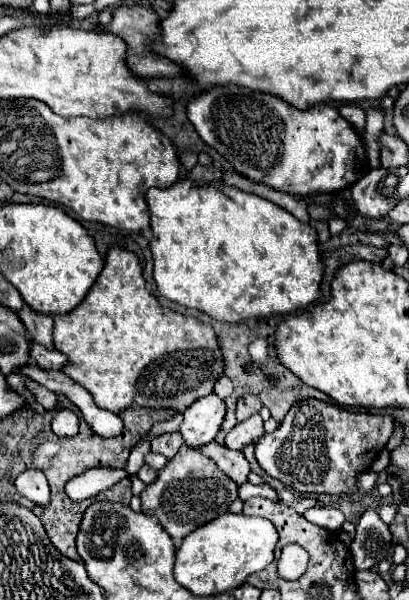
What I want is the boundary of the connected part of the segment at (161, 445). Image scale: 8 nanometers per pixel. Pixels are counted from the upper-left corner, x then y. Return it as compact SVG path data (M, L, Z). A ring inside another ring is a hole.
M179 432L163 434L163 436L157 436L157 438L151 440L151 452L173 458L177 454L177 450L181 448L181 444L183 444L183 440L181 440Z

